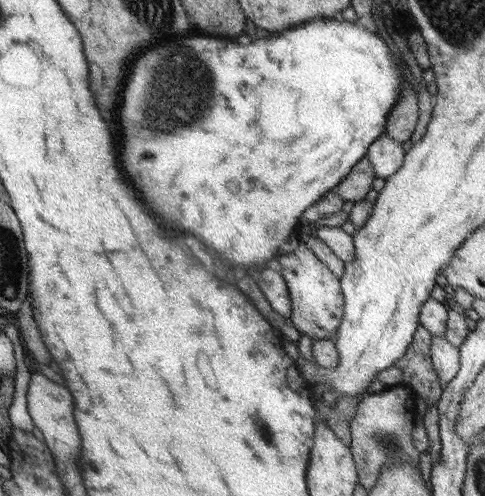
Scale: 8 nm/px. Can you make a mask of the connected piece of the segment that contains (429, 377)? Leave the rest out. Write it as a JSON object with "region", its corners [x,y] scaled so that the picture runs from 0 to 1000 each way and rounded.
{"region":[[[862,653],[854,669],[854,685],[841,694],[837,714],[814,734],[833,748],[831,774],[856,784],[866,802],[874,802],[887,819],[903,819],[913,794],[903,754],[893,742],[887,696],[891,675],[870,655]]]}

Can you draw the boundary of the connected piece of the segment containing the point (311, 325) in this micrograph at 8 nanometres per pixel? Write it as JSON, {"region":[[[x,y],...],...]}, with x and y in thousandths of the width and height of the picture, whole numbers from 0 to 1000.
{"region":[[[625,486],[602,488],[571,522],[579,532],[577,552],[586,558],[596,585],[602,609],[600,647],[610,665],[639,677],[647,688],[687,685],[691,669],[707,649],[713,617],[713,599],[699,558]]]}

